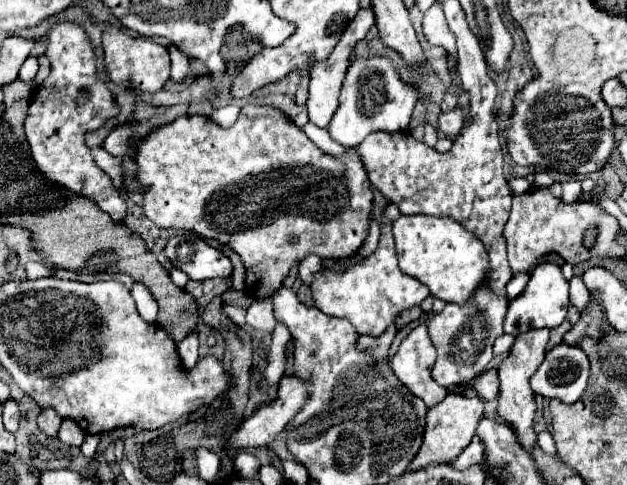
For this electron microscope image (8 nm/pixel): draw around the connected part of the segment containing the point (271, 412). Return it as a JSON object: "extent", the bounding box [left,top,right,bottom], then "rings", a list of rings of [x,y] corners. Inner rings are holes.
{"extent":[230,374,310,456],"rings":[[[296,374],[292,376],[282,376],[278,385],[276,400],[272,400],[266,406],[260,406],[248,420],[242,422],[242,426],[238,428],[238,432],[234,434],[234,438],[230,438],[230,454],[236,456],[238,448],[250,448],[250,446],[270,446],[276,436],[286,428],[286,424],[304,408],[304,404],[308,402],[308,388],[310,388],[310,380],[300,378]]]}

